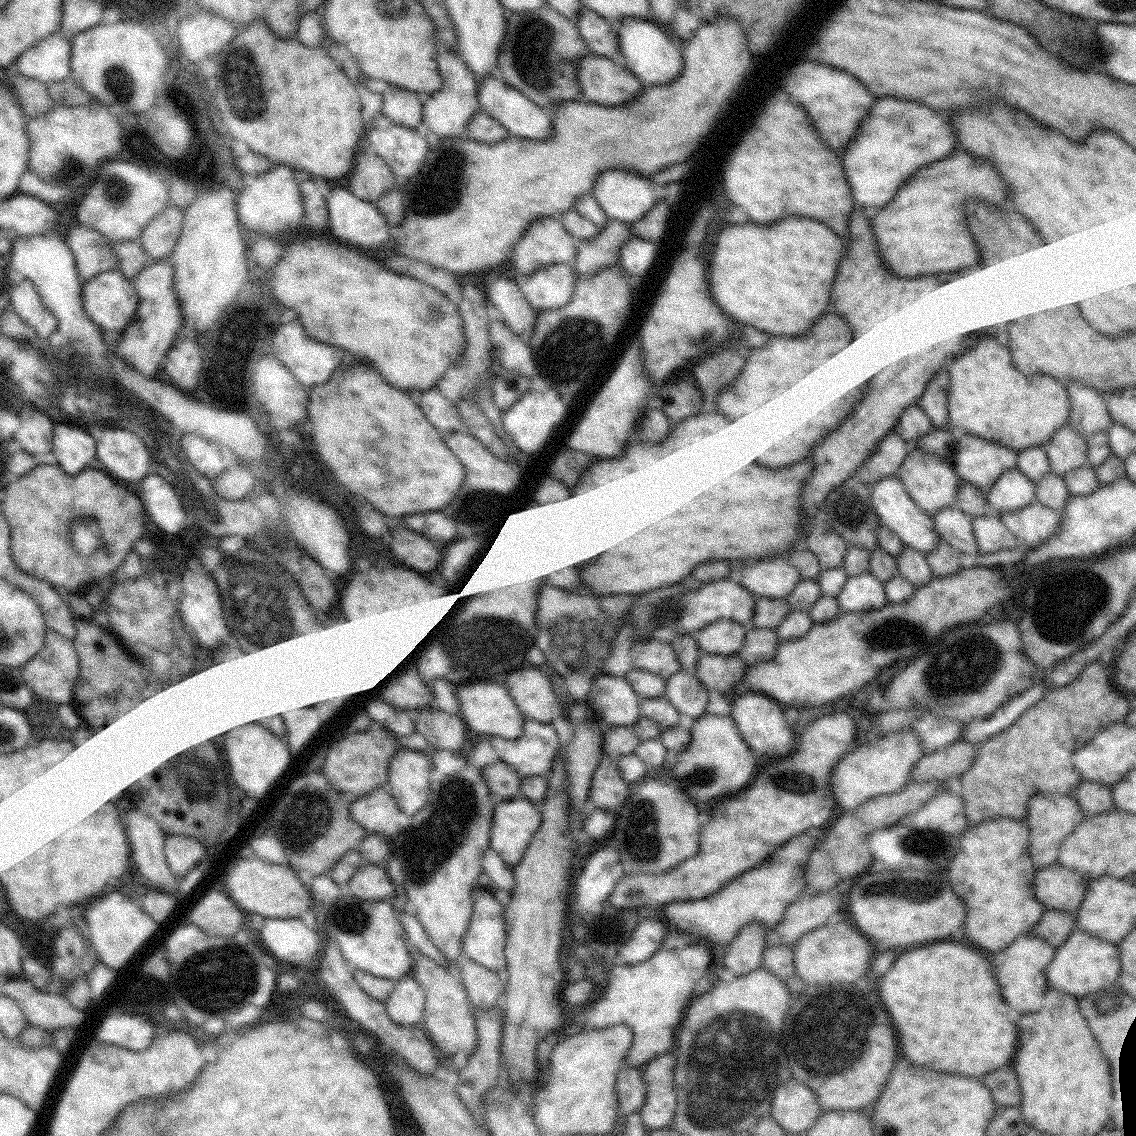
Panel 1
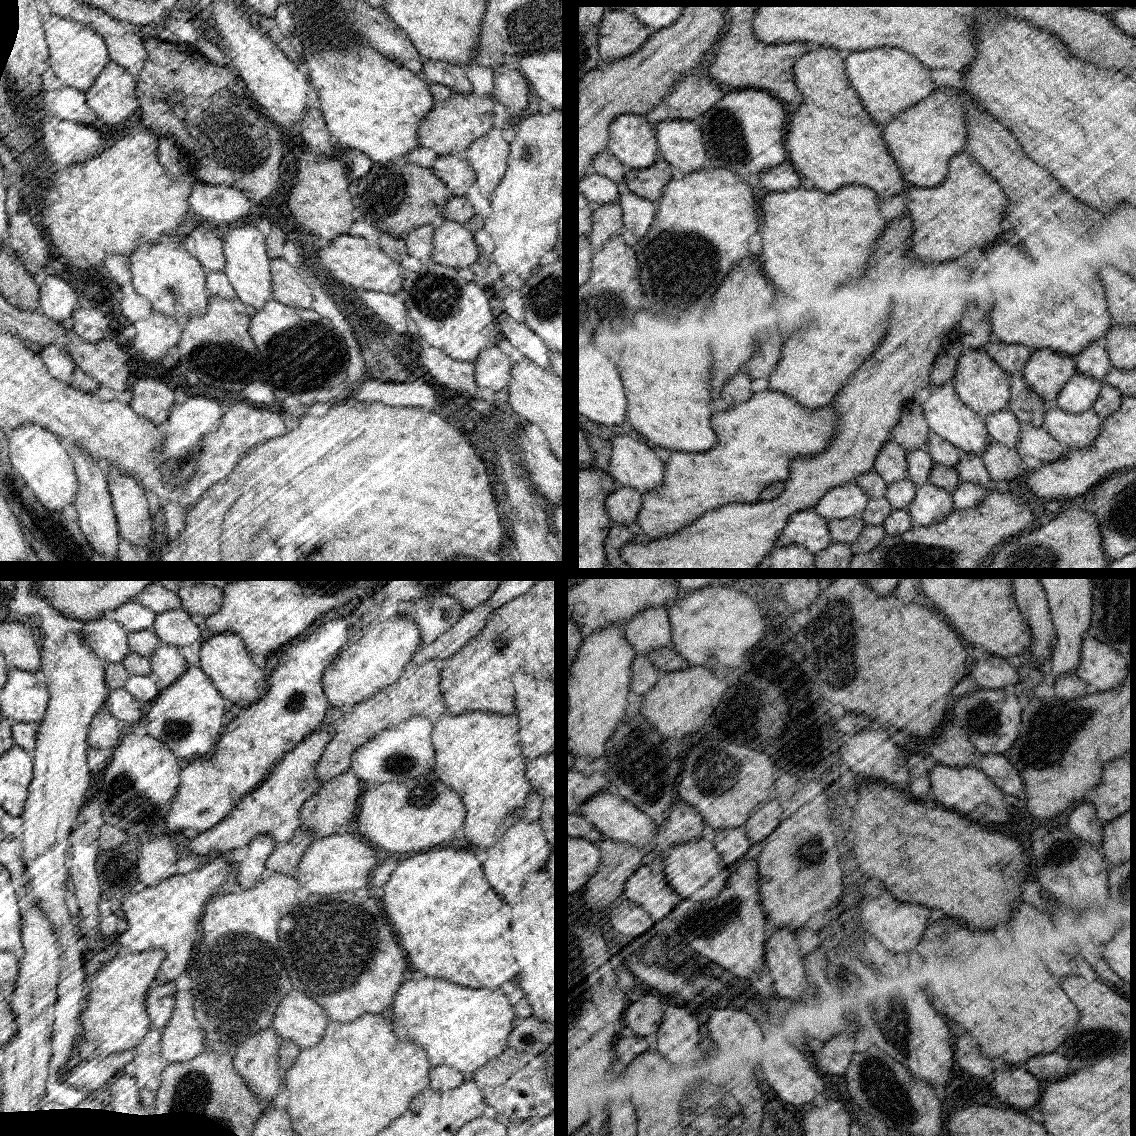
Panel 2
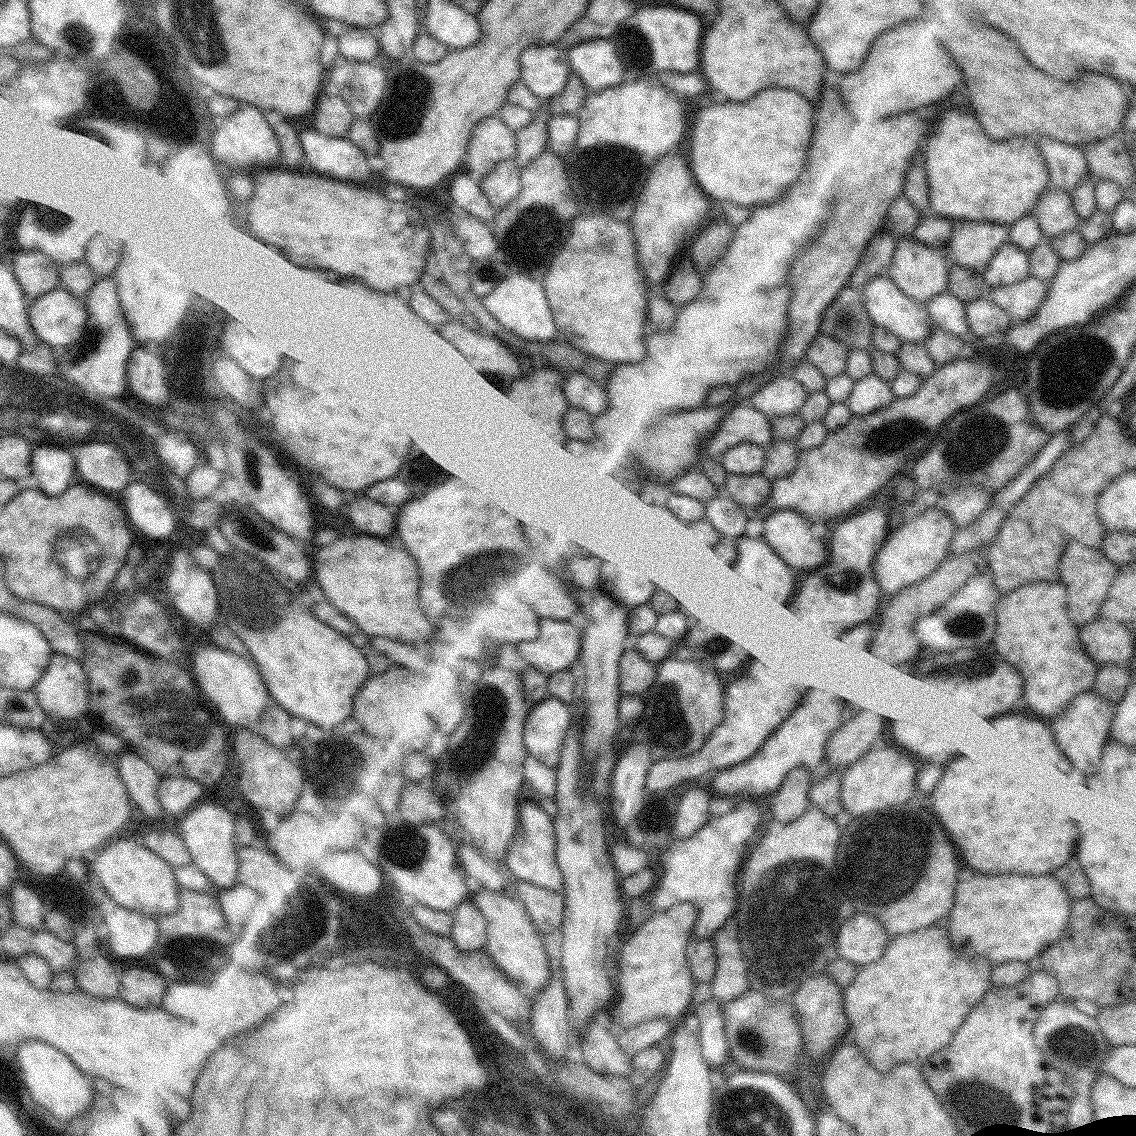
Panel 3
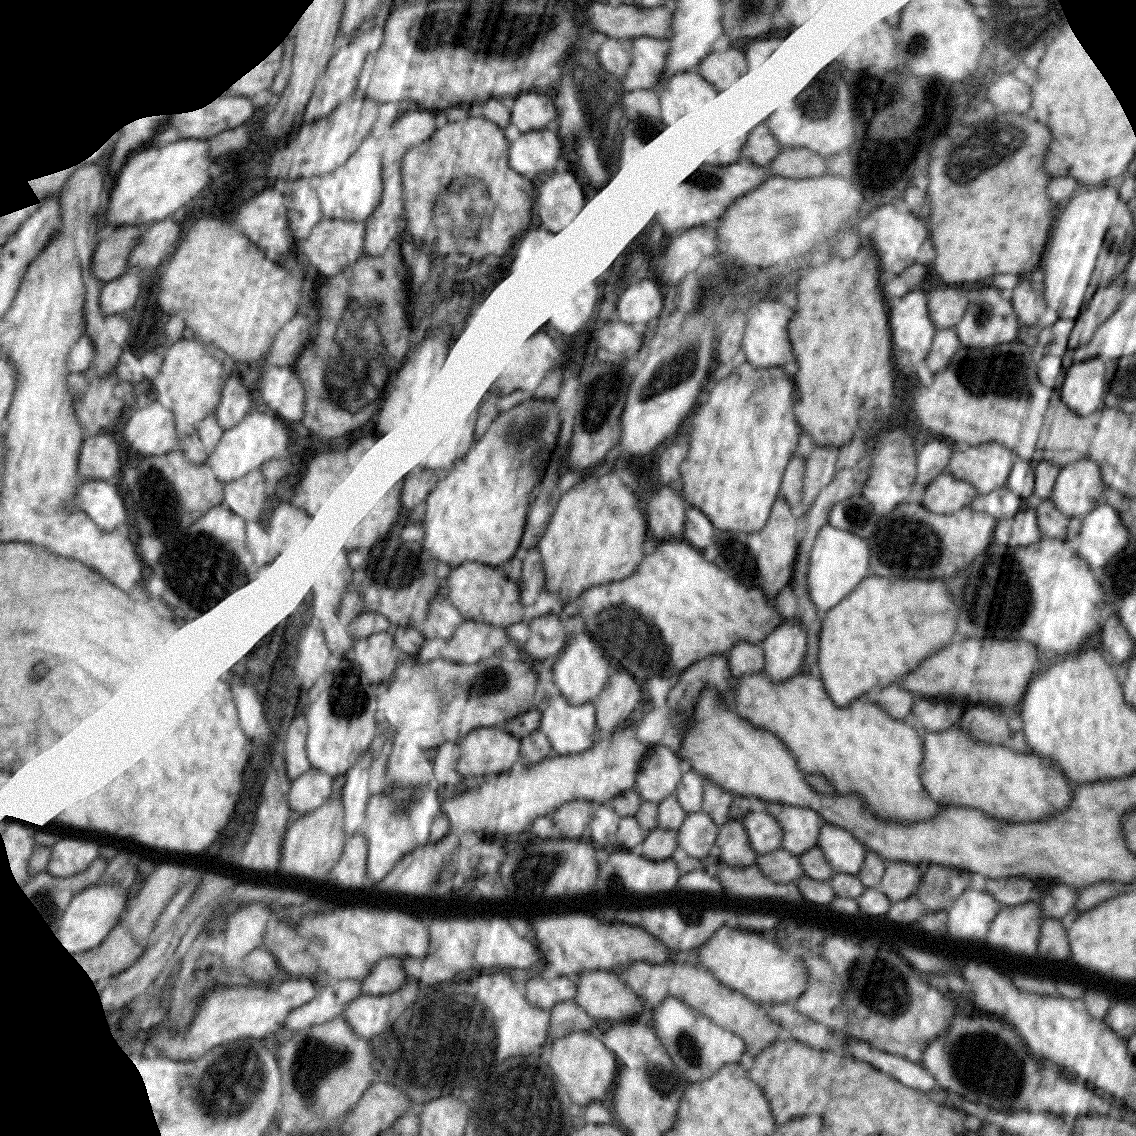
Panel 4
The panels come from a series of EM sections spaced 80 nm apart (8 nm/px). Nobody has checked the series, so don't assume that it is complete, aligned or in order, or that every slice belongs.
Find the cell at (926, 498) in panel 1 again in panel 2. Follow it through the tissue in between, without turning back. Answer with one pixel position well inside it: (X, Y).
(980, 383)

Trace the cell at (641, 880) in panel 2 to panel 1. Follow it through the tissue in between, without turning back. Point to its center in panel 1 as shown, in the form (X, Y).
(24, 299)

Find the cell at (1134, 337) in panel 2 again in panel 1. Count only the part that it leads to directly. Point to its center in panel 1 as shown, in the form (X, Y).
(1066, 451)

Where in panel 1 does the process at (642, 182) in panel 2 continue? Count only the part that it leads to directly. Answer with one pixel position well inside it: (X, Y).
(655, 228)

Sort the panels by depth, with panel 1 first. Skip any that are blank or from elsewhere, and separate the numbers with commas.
1, 3, 4, 2

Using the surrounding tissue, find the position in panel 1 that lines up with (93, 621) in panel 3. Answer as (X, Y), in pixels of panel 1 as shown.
(93, 610)

